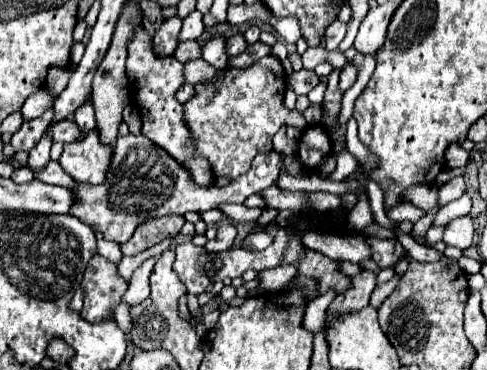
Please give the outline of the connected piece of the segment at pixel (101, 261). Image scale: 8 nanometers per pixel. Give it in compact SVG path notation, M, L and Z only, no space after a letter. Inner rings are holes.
M96 254L88 262L80 286L84 292L82 318L88 322L100 322L114 320L114 308L120 304L128 282L118 274L116 264Z

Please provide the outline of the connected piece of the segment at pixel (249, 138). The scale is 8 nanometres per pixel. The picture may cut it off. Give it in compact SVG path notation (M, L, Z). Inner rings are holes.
M278 58L276 74L260 64L244 70L224 68L216 70L216 80L194 86L194 96L184 104L184 124L196 140L196 152L210 162L214 178L236 180L248 172L256 154L272 150L272 138L284 124L292 124L300 132L308 126L302 112L284 106L284 92L286 74Z

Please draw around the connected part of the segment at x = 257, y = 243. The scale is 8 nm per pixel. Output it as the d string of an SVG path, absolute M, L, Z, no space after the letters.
M266 232L250 234L250 236L246 236L246 240L244 240L244 246L246 246L246 248L252 246L252 248L256 248L256 250L264 250L264 248L268 248L270 244L272 244L272 236L266 234Z

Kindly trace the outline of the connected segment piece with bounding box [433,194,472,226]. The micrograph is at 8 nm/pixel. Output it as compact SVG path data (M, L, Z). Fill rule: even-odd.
M464 194L459 199L450 202L440 209L435 216L433 225L445 225L452 219L467 215L471 208L471 198L467 194Z

